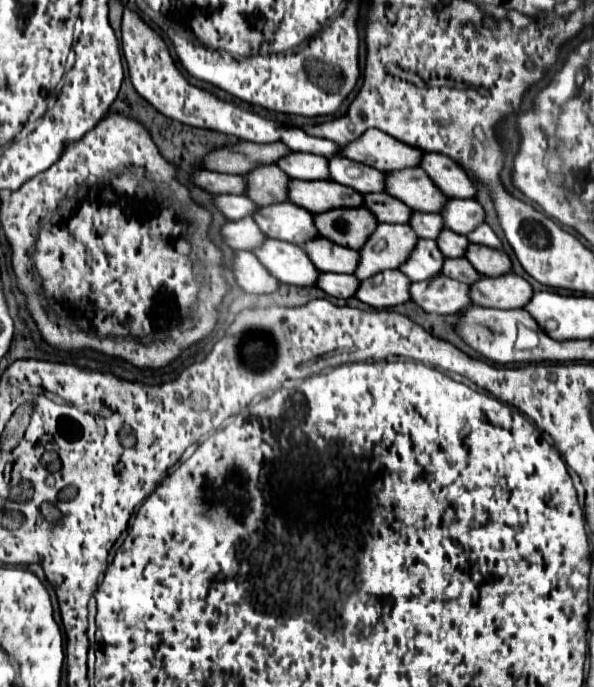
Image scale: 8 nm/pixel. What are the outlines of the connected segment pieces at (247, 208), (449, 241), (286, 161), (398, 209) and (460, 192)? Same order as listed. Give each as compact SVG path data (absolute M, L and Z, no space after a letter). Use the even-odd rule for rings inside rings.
M214 195L212 203L230 221L248 217L256 211L256 205L250 199L246 199L244 195Z
M442 229L436 243L446 257L464 257L464 251L468 247L468 239L450 229Z
M288 153L284 159L278 159L276 165L292 179L328 179L328 161L322 155L314 153Z
M370 193L364 195L364 207L380 221L380 223L408 223L412 209L406 207L400 199L394 199L386 193Z
M424 153L420 159L420 167L446 197L458 197L458 199L474 197L476 189L472 181L468 179L466 173L462 173L462 167L458 167L446 155Z

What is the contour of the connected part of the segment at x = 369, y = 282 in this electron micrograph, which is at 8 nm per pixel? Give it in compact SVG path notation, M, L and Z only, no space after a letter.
M390 269L360 281L356 297L374 309L384 309L408 301L408 285L410 279L406 275L396 269Z

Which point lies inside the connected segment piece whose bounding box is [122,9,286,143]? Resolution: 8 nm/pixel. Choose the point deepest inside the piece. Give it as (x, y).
(154, 75)

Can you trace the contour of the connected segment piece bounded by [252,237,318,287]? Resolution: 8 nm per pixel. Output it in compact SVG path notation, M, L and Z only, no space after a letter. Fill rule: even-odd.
M264 239L252 253L280 283L288 285L316 285L318 271L298 245L282 243L280 239Z

